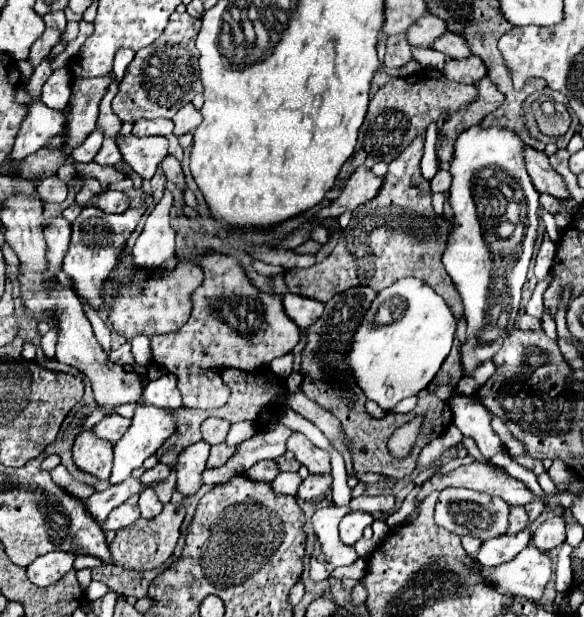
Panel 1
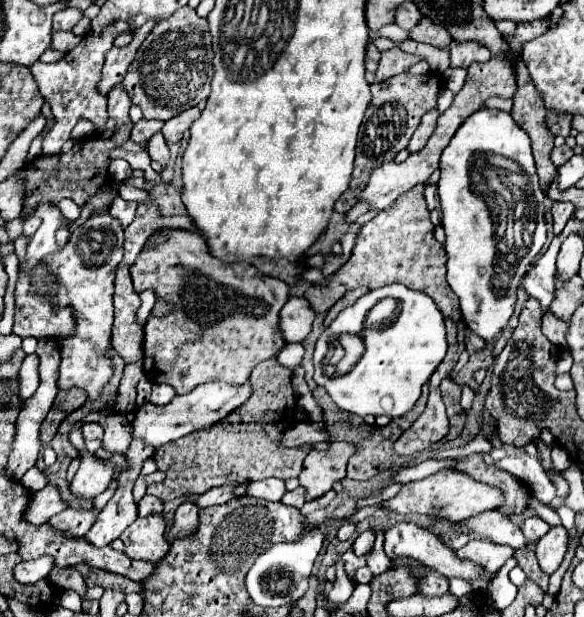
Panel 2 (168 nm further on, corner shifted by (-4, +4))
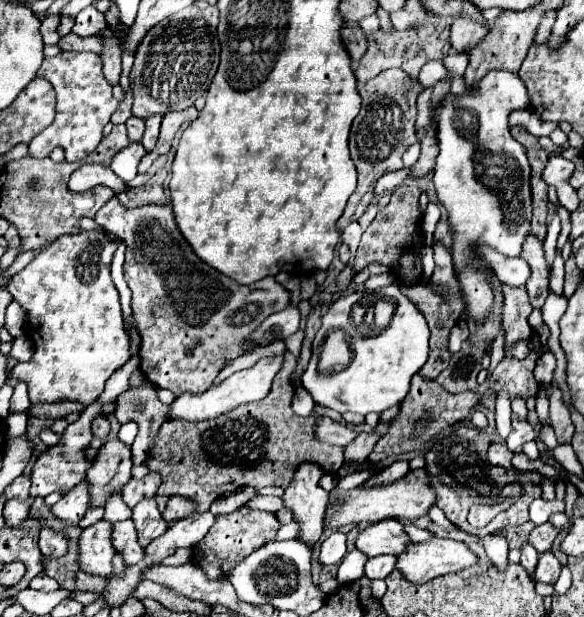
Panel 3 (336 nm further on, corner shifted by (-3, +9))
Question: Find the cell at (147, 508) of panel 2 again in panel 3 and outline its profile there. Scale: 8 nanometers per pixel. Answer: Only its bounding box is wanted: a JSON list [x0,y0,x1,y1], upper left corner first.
[131,497,167,547]

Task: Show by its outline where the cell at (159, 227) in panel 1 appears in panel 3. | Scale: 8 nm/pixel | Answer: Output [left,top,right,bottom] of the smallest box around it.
[111,143,147,183]

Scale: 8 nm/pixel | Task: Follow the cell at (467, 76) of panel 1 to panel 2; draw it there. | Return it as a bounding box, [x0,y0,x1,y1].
[450,40,490,68]

